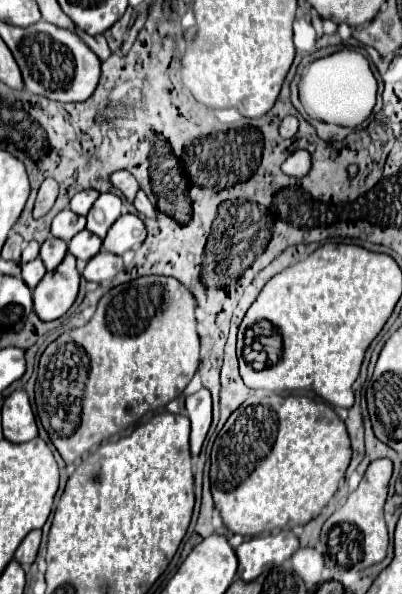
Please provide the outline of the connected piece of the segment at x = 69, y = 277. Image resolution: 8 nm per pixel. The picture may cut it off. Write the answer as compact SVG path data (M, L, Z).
M68 253L52 273L44 275L44 279L36 285L32 293L34 311L38 313L38 317L42 321L54 321L62 317L76 301L78 285L80 271L76 267L76 257Z

